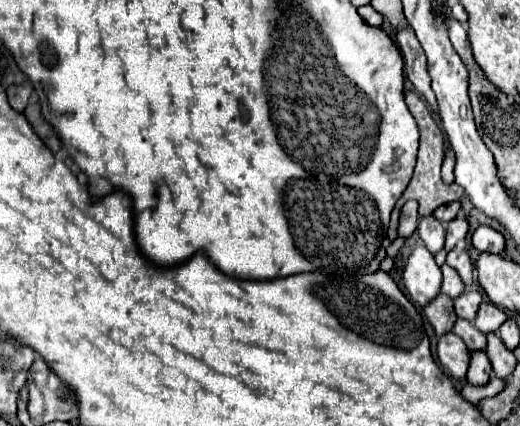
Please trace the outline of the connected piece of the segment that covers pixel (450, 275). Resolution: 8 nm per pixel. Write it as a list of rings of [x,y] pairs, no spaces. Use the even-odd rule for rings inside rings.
[[[448,264],[442,266],[442,274],[444,274],[444,280],[442,280],[442,292],[450,298],[458,298],[462,292],[464,292],[464,284],[460,280],[460,276],[456,274],[456,270],[452,270]]]

